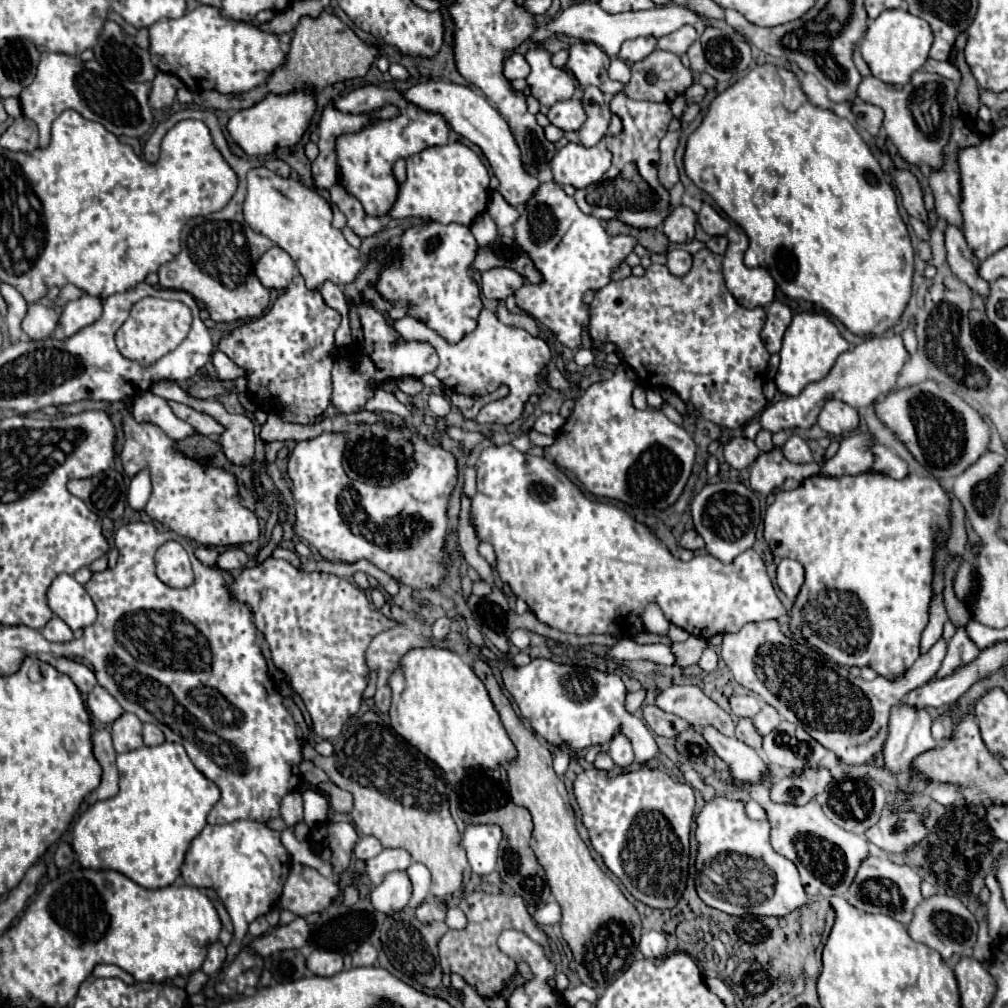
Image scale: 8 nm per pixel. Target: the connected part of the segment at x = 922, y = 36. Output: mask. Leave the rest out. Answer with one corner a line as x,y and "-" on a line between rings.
898,9
884,11
878,19
870,21
868,31
860,43
860,53
876,79
890,85
906,85
910,83
912,75
924,67
930,45
932,45
930,25
924,19
918,19
916,15

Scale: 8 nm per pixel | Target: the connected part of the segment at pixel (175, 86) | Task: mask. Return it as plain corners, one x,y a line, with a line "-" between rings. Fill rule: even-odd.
158,73
156,79
152,81
152,91
150,91
150,105
154,109
164,109
170,107
176,99
176,91
182,87
182,81
176,75
166,75

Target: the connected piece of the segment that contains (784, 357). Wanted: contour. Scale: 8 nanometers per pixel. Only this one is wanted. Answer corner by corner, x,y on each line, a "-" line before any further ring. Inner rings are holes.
800,313
794,315
792,323
788,325
782,349
780,349
780,367
776,373
776,387
786,397
796,397
802,389
812,383
824,379
830,369
834,367
838,355
848,351
848,343
840,337
836,325
822,313

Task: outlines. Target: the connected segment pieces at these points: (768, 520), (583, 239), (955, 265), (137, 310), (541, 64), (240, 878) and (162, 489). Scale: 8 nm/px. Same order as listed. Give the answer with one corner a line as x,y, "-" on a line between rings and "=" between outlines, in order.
874,471
854,475
854,477
848,477
848,475
844,475
844,477
812,475
812,477
804,479
802,485
794,491
778,491
776,501
772,505
768,505
768,509
764,513
764,539
770,545
770,551
774,557
796,559
802,563
802,567
806,571
804,585
802,585
798,597
790,609
790,631
800,633
812,647
822,651
828,659
832,659
838,665
870,667
876,671
876,675
890,679
890,681
904,675
910,669
910,665
920,657
918,643
920,643
920,633
926,627
928,603
930,603
930,595
932,595
930,551
934,551
934,527
948,529
948,521
950,521
948,513
950,513
950,499
948,499
946,491
940,487
940,483
936,479
916,477
916,475
908,475
906,479
900,479
900,481
886,479
884,475
878,475
=
542,183
538,187
538,191
530,199
530,203
526,203
524,209
520,209
520,219
516,221
514,231
516,231
518,245
530,255
530,259
534,259
534,265
544,275
544,281
540,285
524,283
524,287
520,287
514,293
518,307
522,311
526,311
528,315
532,315
536,321
544,323
556,335
556,339
562,345
566,345
570,349
576,349
580,345
580,333
586,329
586,323
590,319
588,317
588,305
584,305
582,295
588,289
598,291
598,289
602,289
604,285
610,283
610,273
626,259
628,253
632,253
632,249
636,245
634,237
628,237
628,235
610,237
604,231
602,221
592,217
592,215
582,213
578,209
574,197
568,197
558,183
=
952,225
946,227
946,249
948,249
948,263
954,275
962,279
974,293
986,299
990,295
990,285
978,275
980,261
974,257
974,253
966,245
962,231
=
144,297
132,307
130,317
116,331
118,351
130,361
134,361
142,367
150,367
152,363
156,363
160,357
164,357
166,353
176,349
186,339
186,335
190,331
190,323
192,323
192,313
190,313
188,305
184,305
180,301
=
538,47
536,51
526,53
526,61
530,65
530,75
526,83
530,93
538,99
540,105
552,107
558,101
566,101
574,95
574,79
566,69
556,69
550,63
550,53
=
242,819
228,825
206,825
198,837
192,839
184,857
182,879
190,887
214,889
224,901
224,907
234,923
234,937
226,947
226,961
222,969
228,967
240,953
248,925
256,917
266,915
280,899
288,871
290,857
280,843
280,833
268,829
264,823
=
130,411
122,415
124,427
124,447
120,453
120,463
128,477
134,477
142,469
150,471
152,495
146,503
146,515
180,537
192,539
198,545
242,545
258,539
256,515
242,507
238,501
236,477
212,465
180,453
158,425
138,423

